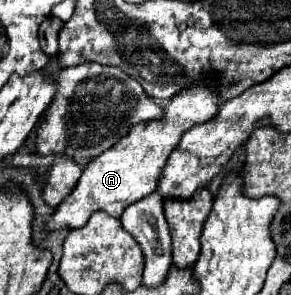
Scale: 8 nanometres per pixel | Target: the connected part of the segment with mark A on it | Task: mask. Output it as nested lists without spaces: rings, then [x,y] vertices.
[[[207,82],[201,86],[191,86],[189,90],[183,90],[183,94],[179,94],[177,98],[171,98],[171,102],[165,106],[163,120],[147,124],[141,122],[141,126],[129,130],[129,134],[121,138],[117,146],[105,150],[101,158],[95,158],[93,162],[87,164],[73,192],[55,208],[53,216],[45,224],[45,230],[53,232],[61,228],[71,228],[71,230],[81,228],[87,224],[89,216],[97,210],[103,210],[109,216],[119,218],[129,204],[155,192],[157,170],[161,170],[165,158],[169,158],[169,150],[173,150],[173,146],[181,140],[181,134],[185,130],[207,122],[217,108],[219,108],[217,94],[209,90]]]

